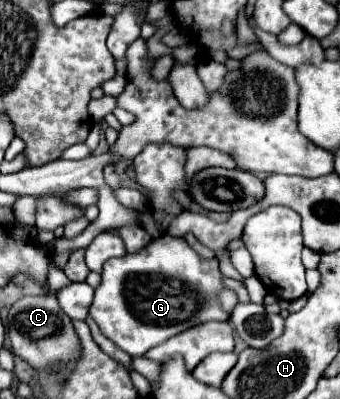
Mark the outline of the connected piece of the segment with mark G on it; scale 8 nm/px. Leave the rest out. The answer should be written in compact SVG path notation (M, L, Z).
M162 235L158 239L152 239L146 247L142 247L136 253L126 253L124 257L116 257L104 263L102 271L102 283L94 293L94 301L90 307L90 315L100 325L102 333L112 339L122 351L128 355L144 355L148 349L164 343L166 339L208 323L208 321L228 321L228 313L222 309L218 301L218 293L224 287L224 275L218 269L216 259L204 259L200 257L184 237L172 237Z

